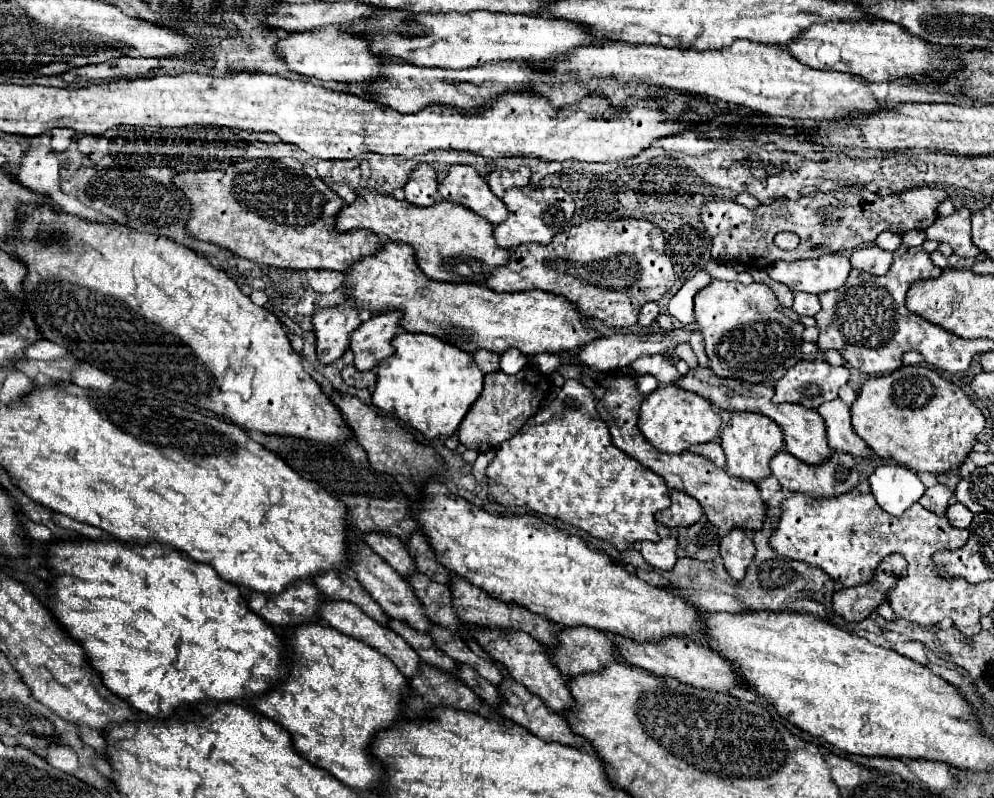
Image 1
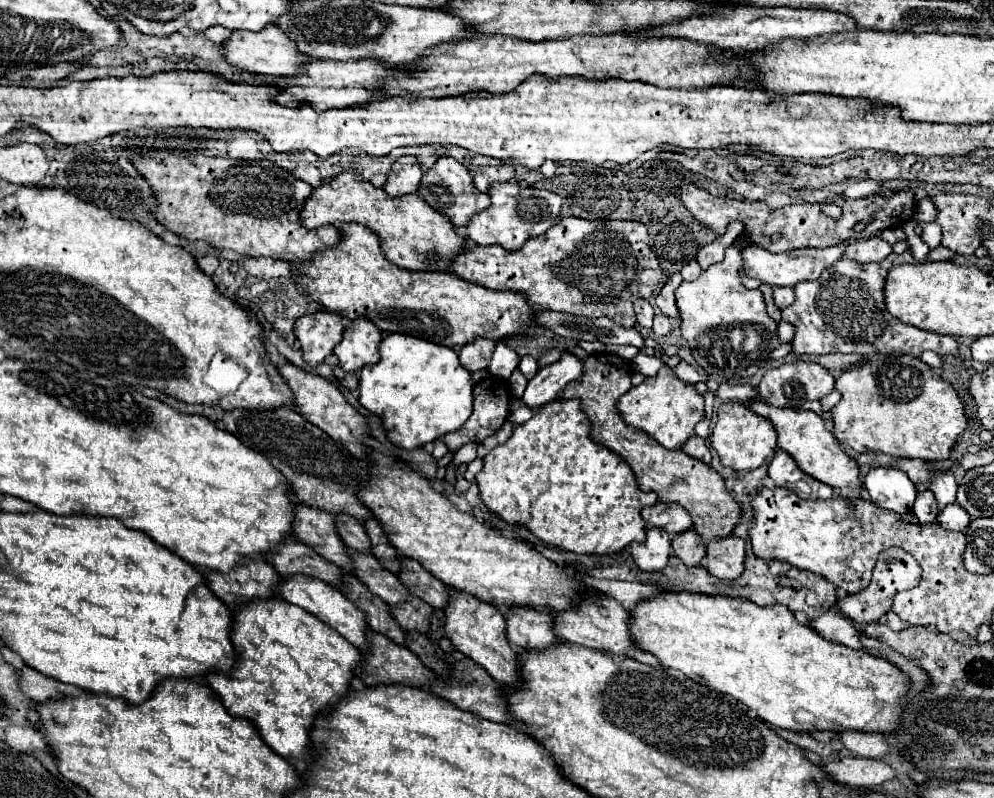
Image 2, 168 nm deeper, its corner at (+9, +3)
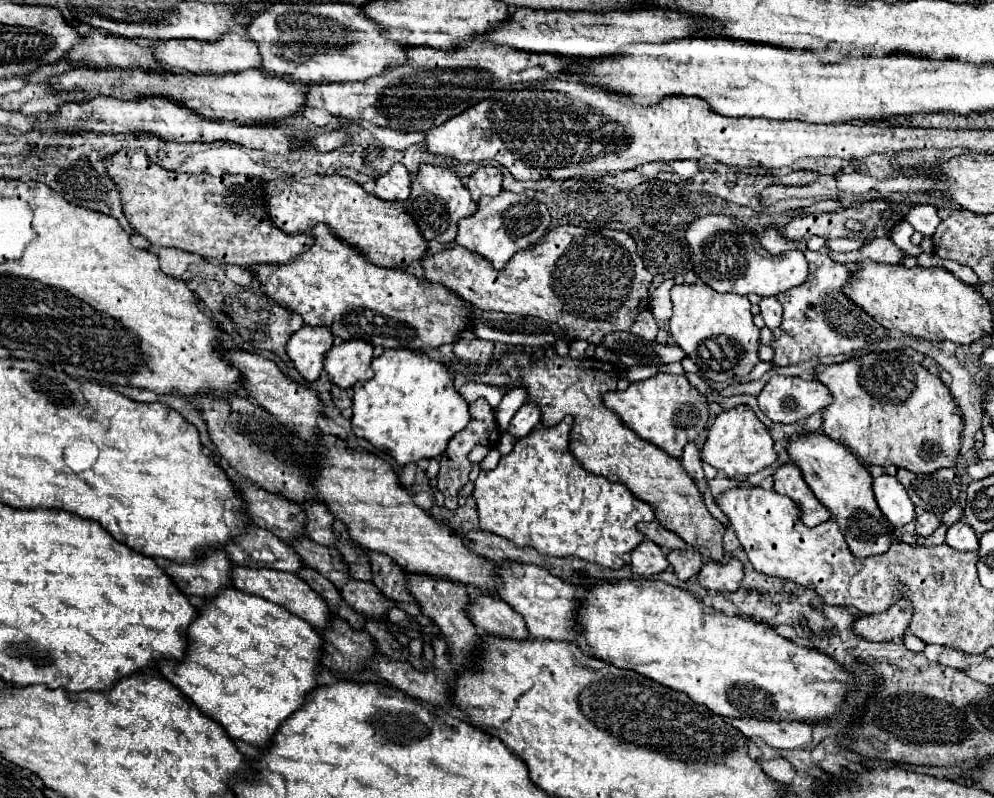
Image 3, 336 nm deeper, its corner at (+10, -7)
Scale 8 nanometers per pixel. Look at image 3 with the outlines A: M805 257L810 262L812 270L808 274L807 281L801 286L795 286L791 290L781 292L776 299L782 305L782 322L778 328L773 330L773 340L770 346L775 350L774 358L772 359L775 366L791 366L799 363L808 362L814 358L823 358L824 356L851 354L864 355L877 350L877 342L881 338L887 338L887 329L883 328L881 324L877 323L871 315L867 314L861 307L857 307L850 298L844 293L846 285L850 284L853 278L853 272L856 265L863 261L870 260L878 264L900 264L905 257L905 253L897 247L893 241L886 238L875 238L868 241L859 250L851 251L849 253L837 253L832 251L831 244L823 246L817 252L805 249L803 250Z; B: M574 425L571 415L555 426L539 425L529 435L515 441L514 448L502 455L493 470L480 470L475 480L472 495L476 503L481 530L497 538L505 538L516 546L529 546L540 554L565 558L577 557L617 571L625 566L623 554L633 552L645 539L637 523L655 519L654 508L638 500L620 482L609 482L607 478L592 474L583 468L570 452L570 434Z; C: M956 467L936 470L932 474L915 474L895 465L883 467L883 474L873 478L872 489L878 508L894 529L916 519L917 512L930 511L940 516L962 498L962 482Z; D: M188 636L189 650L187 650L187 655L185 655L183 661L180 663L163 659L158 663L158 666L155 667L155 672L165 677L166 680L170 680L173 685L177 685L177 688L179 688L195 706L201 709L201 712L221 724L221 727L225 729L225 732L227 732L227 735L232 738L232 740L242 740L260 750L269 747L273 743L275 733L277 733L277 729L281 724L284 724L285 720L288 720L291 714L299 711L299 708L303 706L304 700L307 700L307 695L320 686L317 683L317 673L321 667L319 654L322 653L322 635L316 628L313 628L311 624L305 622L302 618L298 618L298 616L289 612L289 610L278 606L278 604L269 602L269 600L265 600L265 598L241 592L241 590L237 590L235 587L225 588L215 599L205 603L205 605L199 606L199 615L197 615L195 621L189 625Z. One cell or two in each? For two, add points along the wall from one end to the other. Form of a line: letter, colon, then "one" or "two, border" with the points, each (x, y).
A: two, border (832, 251), (830, 256), (833, 259), (854, 268)
B: one
C: two, border (883, 474), (891, 474), (898, 480), (917, 511)
D: one

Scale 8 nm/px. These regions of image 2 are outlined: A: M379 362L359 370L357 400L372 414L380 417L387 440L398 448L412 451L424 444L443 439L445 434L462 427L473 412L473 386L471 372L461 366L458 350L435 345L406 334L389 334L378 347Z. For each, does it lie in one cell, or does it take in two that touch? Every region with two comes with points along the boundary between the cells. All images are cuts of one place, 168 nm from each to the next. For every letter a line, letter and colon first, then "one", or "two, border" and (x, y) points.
A: one

